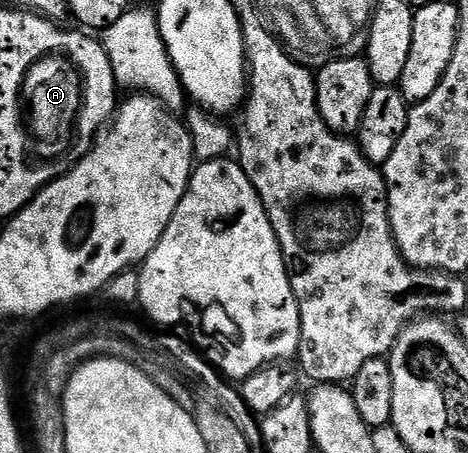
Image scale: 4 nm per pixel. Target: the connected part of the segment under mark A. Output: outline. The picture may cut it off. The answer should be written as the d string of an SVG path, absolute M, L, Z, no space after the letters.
M59 55L35 61L24 79L22 101L30 122L31 140L40 144L36 149L40 159L52 159L48 157L58 156L60 149L67 145L69 148L82 109L82 78L76 66L67 57Z

